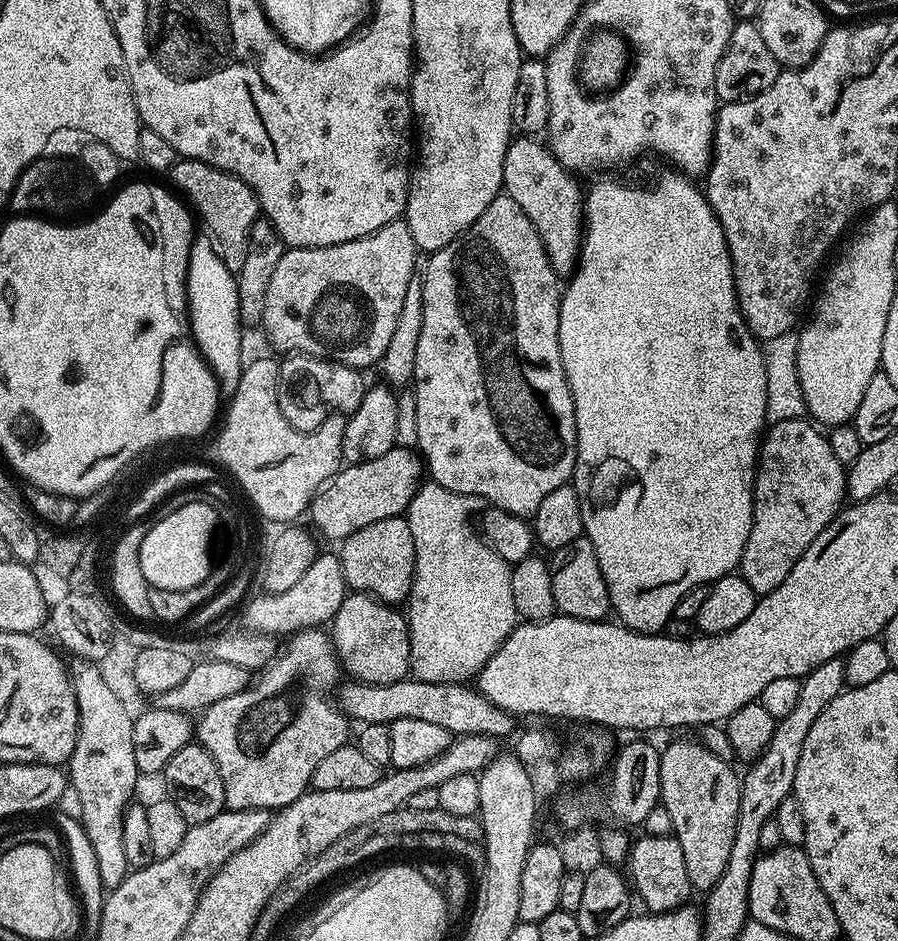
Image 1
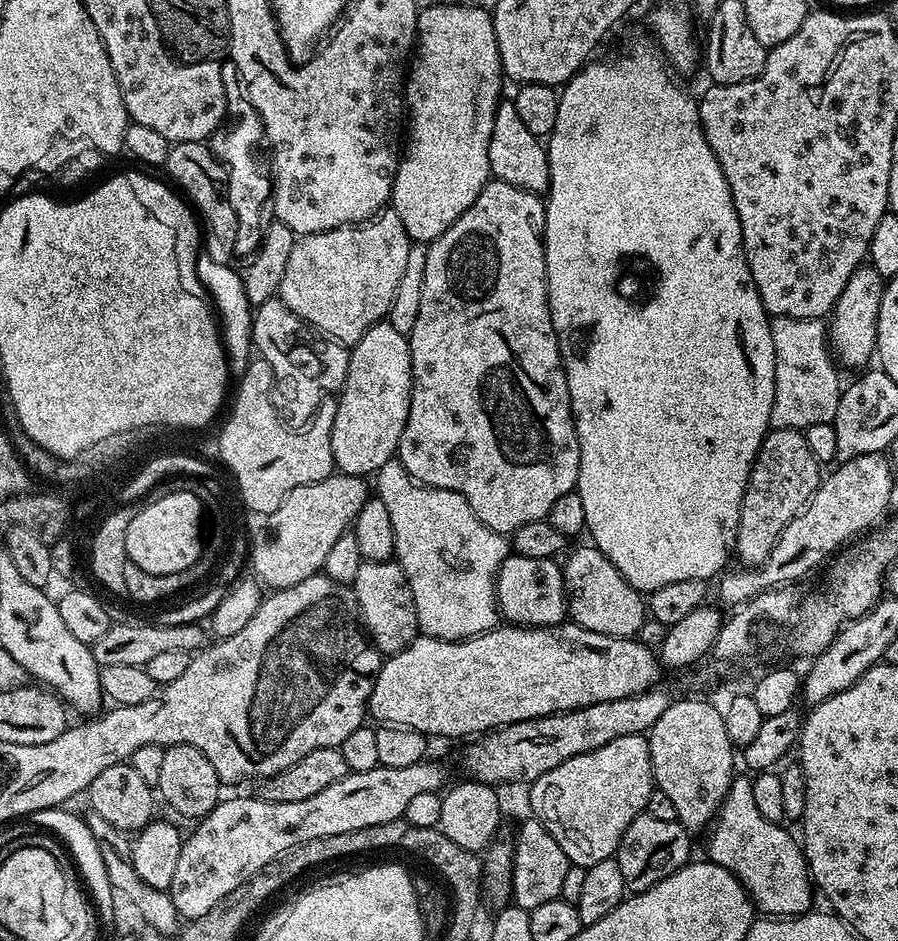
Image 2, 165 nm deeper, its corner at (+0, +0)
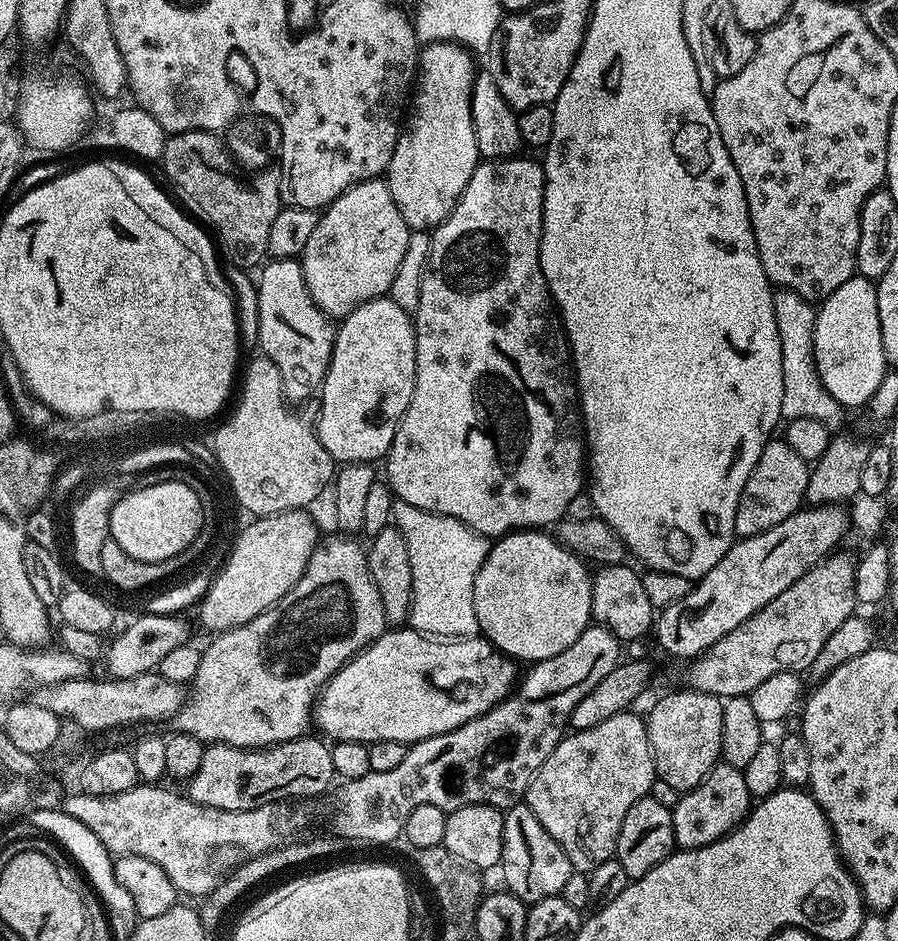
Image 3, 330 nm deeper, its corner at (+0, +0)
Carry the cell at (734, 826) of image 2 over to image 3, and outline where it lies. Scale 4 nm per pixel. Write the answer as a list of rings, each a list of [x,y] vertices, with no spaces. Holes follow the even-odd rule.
[[[718,762],[697,788],[683,793],[679,802],[671,808],[676,848],[680,850],[701,848],[722,838],[743,822],[753,803],[754,797],[746,790],[746,778],[743,771],[729,764]]]

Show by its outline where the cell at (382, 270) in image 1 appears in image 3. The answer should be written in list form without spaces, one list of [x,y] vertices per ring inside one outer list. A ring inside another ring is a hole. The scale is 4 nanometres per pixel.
[[[383,179],[363,180],[346,190],[323,209],[306,250],[298,257],[310,298],[328,317],[343,318],[358,306],[387,296],[406,254],[409,235],[409,226]]]

